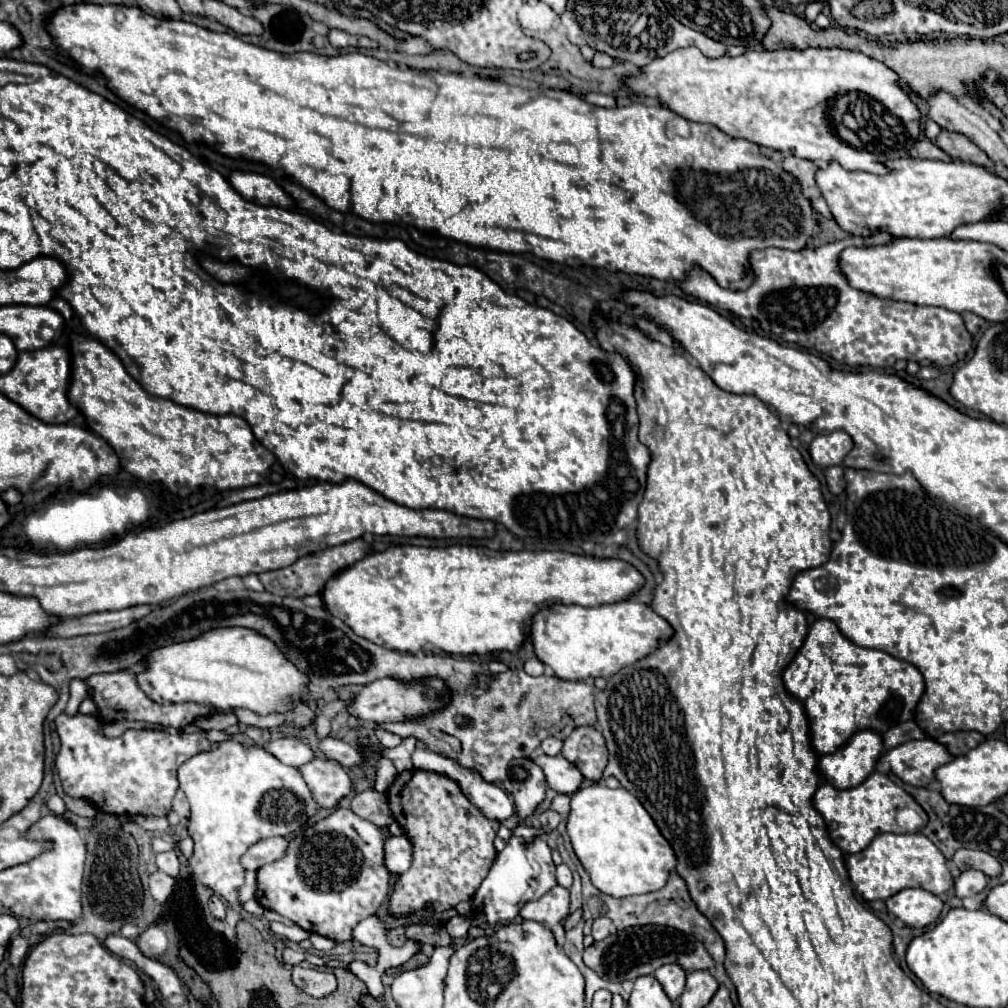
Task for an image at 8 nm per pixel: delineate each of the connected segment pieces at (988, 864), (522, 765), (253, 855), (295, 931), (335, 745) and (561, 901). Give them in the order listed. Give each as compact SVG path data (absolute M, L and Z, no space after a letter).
M960 848L960 850L954 852L952 862L954 862L954 866L958 866L960 872L976 868L976 870L982 870L984 874L988 874L988 876L1000 874L1000 862L994 856L990 856L988 852L982 852L982 850Z
M512 758L508 764L508 778L512 784L516 812L522 818L530 816L536 810L536 806L544 800L544 772L530 758Z
M266 838L260 840L256 846L244 854L244 868L246 870L258 870L264 864L270 864L274 860L284 858L288 850L288 840L286 838Z
M270 922L270 928L272 928L272 932L274 932L276 936L286 938L286 940L296 942L296 944L300 944L302 940L308 940L308 938L310 938L310 932L306 932L304 928L296 926L296 924L284 926L284 924L280 924L280 922Z
M324 738L320 742L320 748L322 752L336 760L338 764L346 766L346 768L352 768L352 766L360 766L362 764L362 752L356 748L356 746L350 746L342 740L336 740L336 738Z
M554 886L542 898L526 902L520 910L520 916L524 920L534 920L546 926L554 926L568 916L570 912L568 908L570 908L570 892L562 886Z

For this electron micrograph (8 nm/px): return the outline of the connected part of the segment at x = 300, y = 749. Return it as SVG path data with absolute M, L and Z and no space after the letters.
M296 738L272 740L272 742L268 742L266 750L270 754L274 754L282 764L288 764L288 766L294 766L294 768L300 768L314 758L312 748L308 744L296 740Z

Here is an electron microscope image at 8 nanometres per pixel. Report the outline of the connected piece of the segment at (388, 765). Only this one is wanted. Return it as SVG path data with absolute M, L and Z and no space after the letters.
M380 756L380 760L378 760L378 766L376 766L376 784L374 784L374 788L378 790L378 792L386 792L390 786L392 786L392 782L396 780L396 768L394 768L394 764L388 760L388 758L384 758L384 756Z

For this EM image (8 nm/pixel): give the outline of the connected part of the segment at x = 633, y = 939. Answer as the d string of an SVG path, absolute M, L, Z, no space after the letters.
M636 926L610 934L608 938L594 942L584 950L584 964L608 982L622 982L624 978L636 980L638 976L654 974L664 964L680 964L686 970L710 970L714 968L712 956L704 944L690 934L666 926Z

